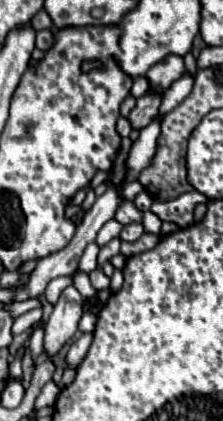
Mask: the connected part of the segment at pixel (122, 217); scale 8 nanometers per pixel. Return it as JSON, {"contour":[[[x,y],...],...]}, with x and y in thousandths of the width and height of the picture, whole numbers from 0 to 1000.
{"contour":[[[547,480],[529,489],[529,504],[511,513],[538,532],[583,532],[583,527],[637,527],[637,504],[601,489],[601,480]]]}

